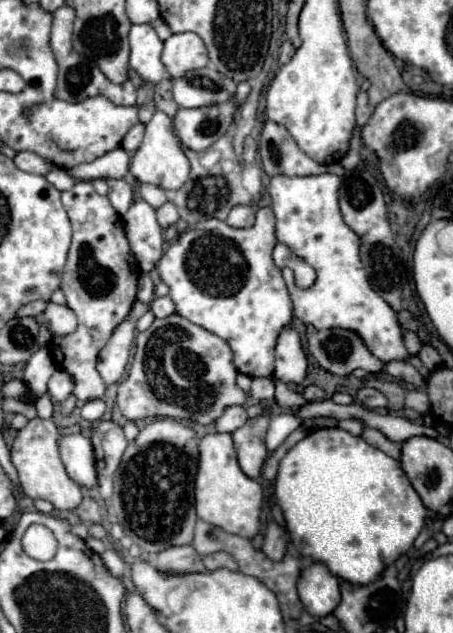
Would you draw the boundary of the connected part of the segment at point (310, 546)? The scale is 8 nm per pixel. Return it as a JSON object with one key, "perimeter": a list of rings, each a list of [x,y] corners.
{"perimeter":[[[338,427],[308,433],[284,455],[276,477],[276,501],[284,513],[286,529],[296,551],[326,565],[334,577],[352,585],[374,583],[388,565],[406,555],[414,547],[414,539],[426,519],[426,507],[400,463]]]}

